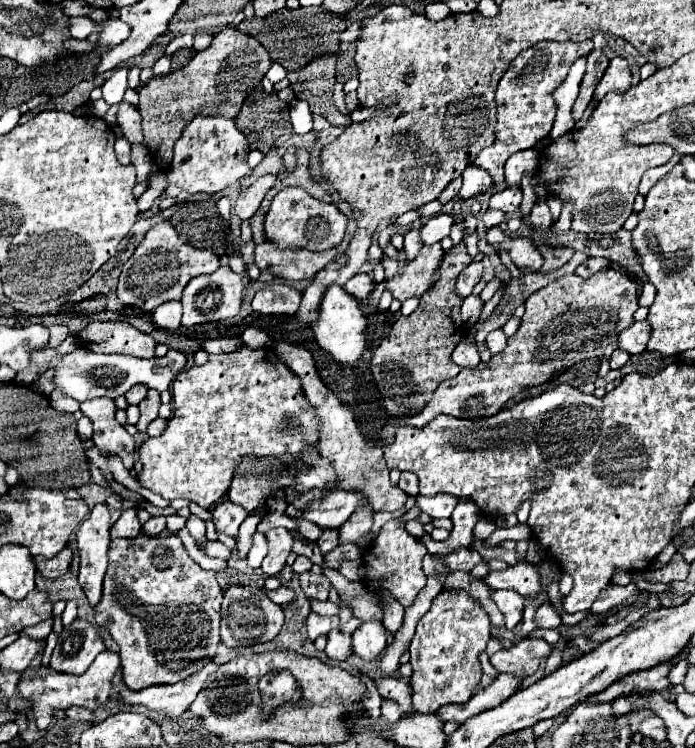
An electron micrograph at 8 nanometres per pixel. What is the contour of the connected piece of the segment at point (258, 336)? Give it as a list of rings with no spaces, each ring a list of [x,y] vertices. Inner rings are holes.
[[[246,328],[242,334],[242,342],[250,348],[264,348],[270,346],[270,338],[258,328]]]

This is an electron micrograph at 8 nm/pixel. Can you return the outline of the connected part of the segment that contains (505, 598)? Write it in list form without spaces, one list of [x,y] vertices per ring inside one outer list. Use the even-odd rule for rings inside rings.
[[[490,590],[490,594],[500,612],[506,616],[506,628],[512,630],[522,618],[520,614],[524,610],[524,598],[514,590]]]

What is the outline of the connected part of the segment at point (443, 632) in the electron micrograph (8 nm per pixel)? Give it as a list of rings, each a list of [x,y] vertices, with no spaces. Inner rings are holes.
[[[444,588],[432,608],[420,618],[416,634],[410,642],[412,664],[412,704],[420,714],[432,714],[444,704],[462,704],[470,700],[480,678],[480,654],[486,650],[490,634],[490,616],[486,610],[466,592]]]

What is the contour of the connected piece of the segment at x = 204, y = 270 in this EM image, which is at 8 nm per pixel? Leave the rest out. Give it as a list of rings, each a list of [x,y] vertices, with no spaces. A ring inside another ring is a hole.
[[[164,220],[150,228],[150,232],[146,232],[142,244],[138,244],[138,248],[134,250],[134,256],[130,256],[130,260],[126,260],[126,264],[122,266],[116,296],[126,306],[136,306],[144,312],[154,312],[154,308],[158,304],[164,304],[166,300],[180,300],[182,290],[194,276],[212,274],[218,270],[218,266],[218,256],[208,250],[196,250],[184,244],[172,224]]]

